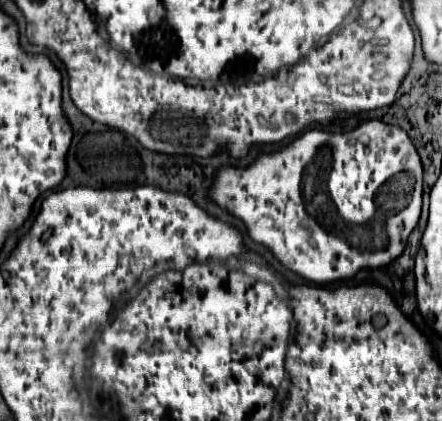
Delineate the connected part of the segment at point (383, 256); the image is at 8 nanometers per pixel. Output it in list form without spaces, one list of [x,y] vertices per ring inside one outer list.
[[[369,119],[359,121],[355,129],[309,129],[273,153],[259,153],[245,171],[223,165],[207,197],[241,219],[249,237],[265,245],[289,271],[305,281],[325,285],[353,279],[361,269],[377,271],[403,255],[407,239],[421,217],[423,163],[407,131]]]

